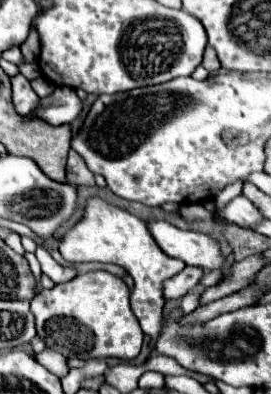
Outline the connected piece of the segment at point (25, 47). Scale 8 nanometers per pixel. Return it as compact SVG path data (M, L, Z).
M32 25L32 31L28 35L28 39L20 46L25 63L34 62L40 54L40 37L36 33L36 27Z

